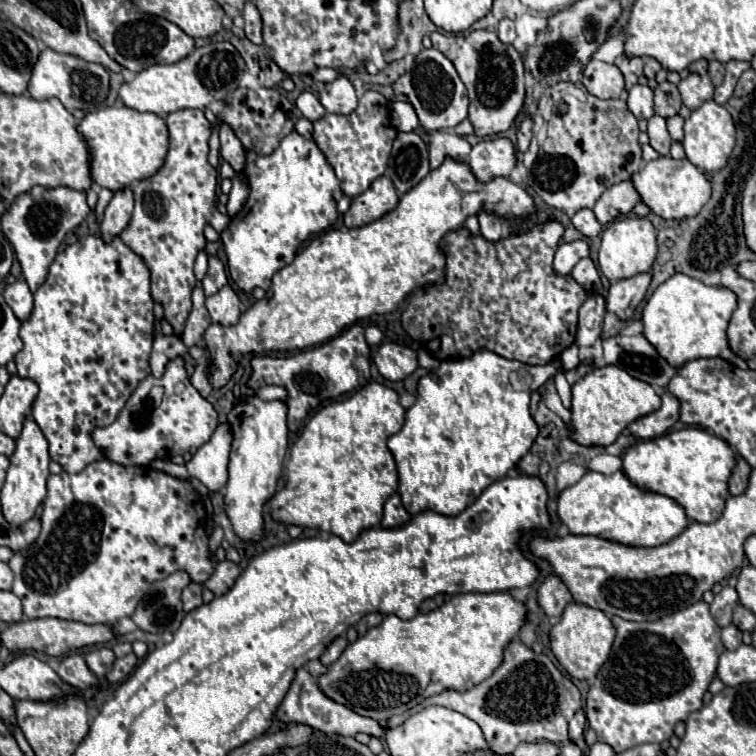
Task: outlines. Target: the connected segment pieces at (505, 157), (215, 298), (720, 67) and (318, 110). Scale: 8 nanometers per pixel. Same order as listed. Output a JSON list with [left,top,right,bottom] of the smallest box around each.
[[467,139,517,183],[205,285,241,325],[709,61,725,85],[297,91,325,121]]

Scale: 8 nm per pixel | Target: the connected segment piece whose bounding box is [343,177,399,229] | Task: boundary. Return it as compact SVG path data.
M379 177L375 179L375 183L371 183L371 187L365 193L357 195L351 201L349 211L343 215L344 225L347 225L349 229L367 225L379 219L381 215L385 215L387 211L395 209L397 203L399 203L399 195L391 179Z

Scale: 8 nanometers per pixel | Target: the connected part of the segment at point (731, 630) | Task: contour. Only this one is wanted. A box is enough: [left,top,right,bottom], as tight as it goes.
[721,625,741,649]

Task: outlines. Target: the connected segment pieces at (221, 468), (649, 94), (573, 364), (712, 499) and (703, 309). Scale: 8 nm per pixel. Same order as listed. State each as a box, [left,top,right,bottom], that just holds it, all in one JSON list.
[[151,425,231,491],[627,85,655,119],[561,345,581,371],[621,427,735,523],[643,273,747,369]]

